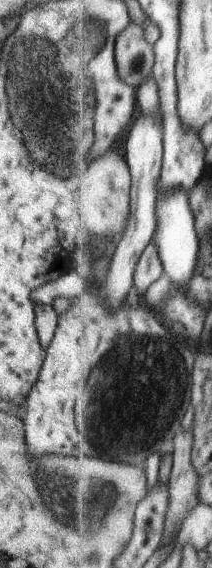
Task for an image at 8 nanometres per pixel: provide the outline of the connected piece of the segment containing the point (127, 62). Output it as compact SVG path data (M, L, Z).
M133 22L115 41L115 53L120 77L137 89L153 79L156 62L155 45L144 39L140 22Z

